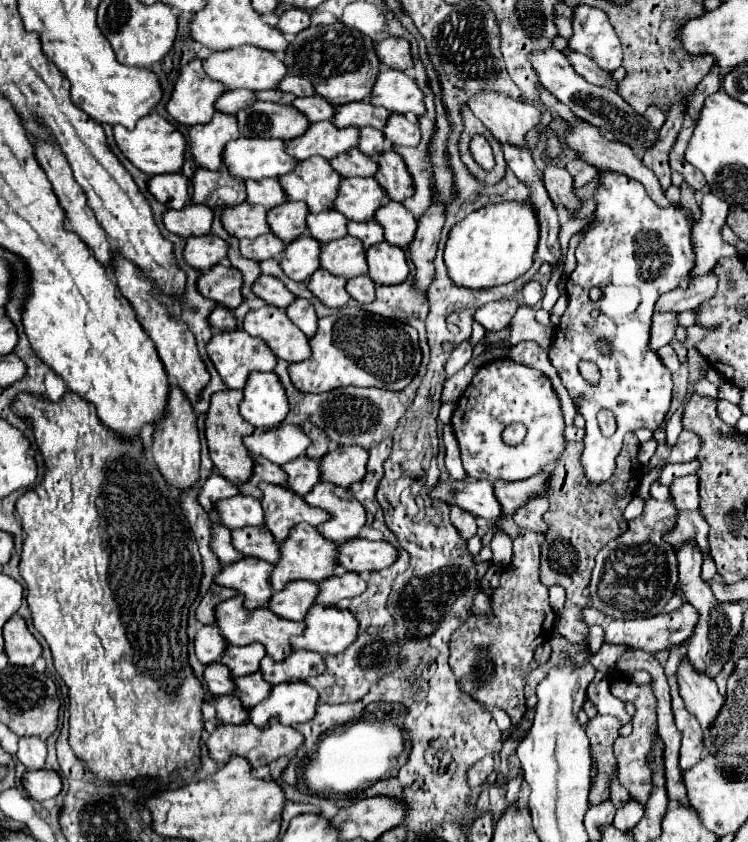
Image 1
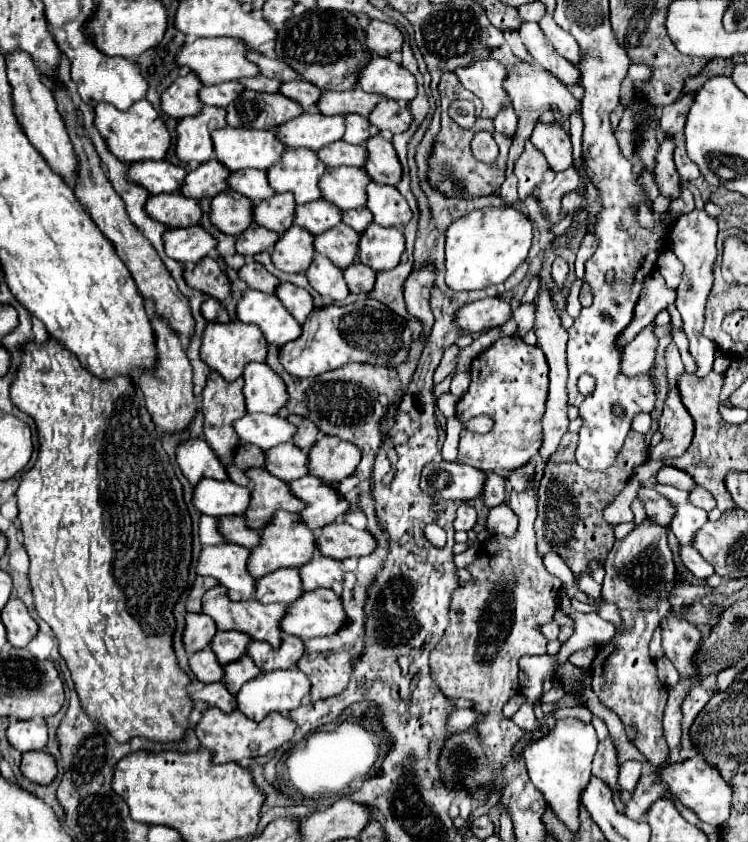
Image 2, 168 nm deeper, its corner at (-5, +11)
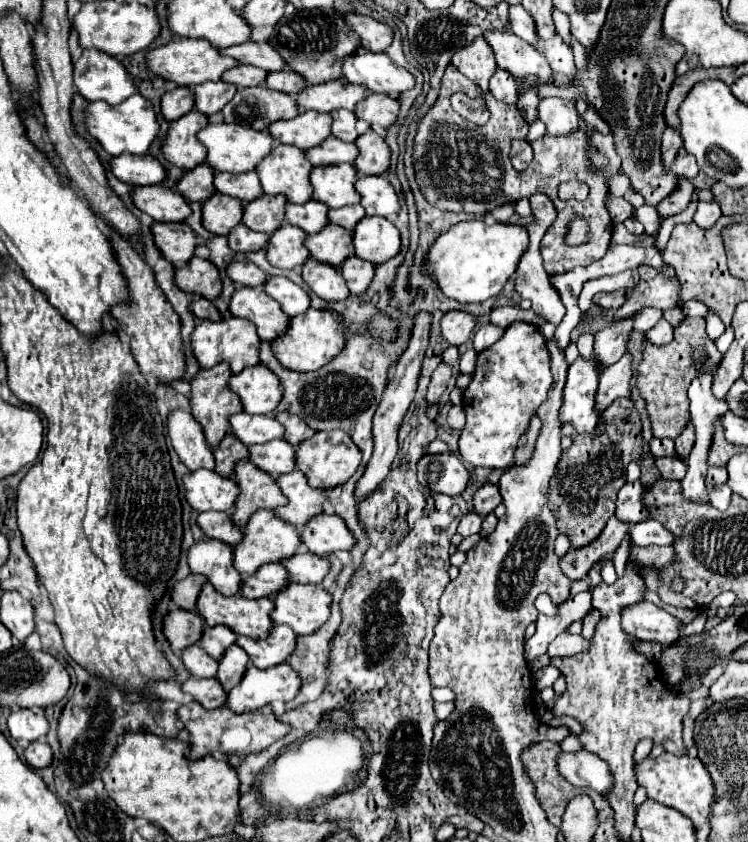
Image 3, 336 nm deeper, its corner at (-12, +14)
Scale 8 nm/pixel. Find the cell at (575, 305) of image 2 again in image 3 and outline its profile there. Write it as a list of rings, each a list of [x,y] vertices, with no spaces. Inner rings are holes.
[[[588,332],[582,334],[577,341],[580,356],[590,358],[593,355],[594,336]]]

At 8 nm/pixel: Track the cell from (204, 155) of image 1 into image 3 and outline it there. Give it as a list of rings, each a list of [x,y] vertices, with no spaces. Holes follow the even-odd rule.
[[[191,110],[175,120],[163,142],[165,158],[183,170],[191,170],[205,162],[207,148],[197,140],[197,132],[205,126],[209,126],[209,116],[199,114],[199,110]]]

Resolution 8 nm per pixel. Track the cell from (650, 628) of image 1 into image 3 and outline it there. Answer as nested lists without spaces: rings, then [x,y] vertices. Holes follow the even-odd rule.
[[[589,610],[585,614],[585,618],[583,618],[583,638],[587,638],[587,640],[593,638],[599,620],[601,620],[601,612],[599,610]]]

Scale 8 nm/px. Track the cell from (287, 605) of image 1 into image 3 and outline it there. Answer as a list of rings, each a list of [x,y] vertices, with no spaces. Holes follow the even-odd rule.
[[[271,564],[271,566],[263,566],[259,574],[245,578],[241,594],[243,596],[251,594],[247,598],[263,598],[263,596],[253,596],[253,594],[265,594],[265,598],[275,598],[275,594],[285,590],[289,584],[291,582],[289,582],[287,568],[283,564]]]

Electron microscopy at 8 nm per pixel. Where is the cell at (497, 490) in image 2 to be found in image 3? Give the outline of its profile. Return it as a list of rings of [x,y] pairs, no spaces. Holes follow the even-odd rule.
[[[483,484],[475,496],[473,496],[473,508],[477,514],[485,516],[485,514],[491,514],[499,504],[501,504],[501,494],[499,494],[499,486],[497,484]]]

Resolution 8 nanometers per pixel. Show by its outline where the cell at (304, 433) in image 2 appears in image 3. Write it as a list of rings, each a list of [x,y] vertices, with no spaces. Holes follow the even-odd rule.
[[[285,416],[281,422],[285,426],[285,440],[291,442],[291,446],[299,446],[311,432],[311,428],[299,416]]]

